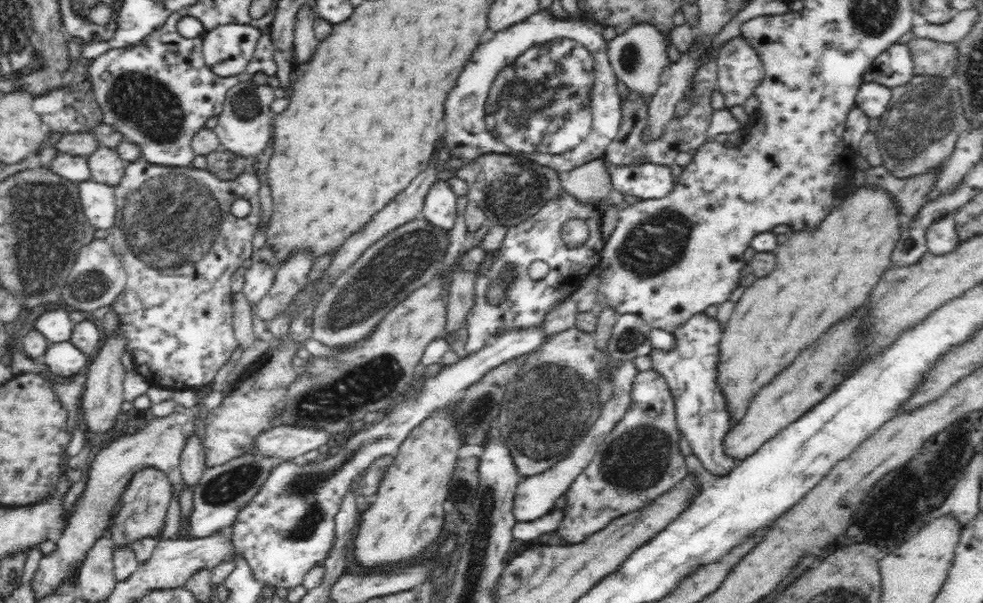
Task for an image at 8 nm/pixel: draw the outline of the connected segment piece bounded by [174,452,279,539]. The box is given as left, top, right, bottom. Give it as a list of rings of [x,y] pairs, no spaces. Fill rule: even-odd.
[[[244,452],[224,464],[207,467],[202,478],[192,488],[192,512],[185,519],[185,527],[178,528],[174,539],[201,539],[220,530],[228,531],[236,515],[254,498],[254,494],[260,490],[262,482],[278,462],[272,457]]]

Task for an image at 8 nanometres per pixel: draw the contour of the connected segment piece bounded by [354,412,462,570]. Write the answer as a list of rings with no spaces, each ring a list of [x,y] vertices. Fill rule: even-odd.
[[[435,412],[409,432],[381,478],[374,502],[359,516],[354,538],[354,559],[358,566],[366,570],[406,566],[406,562],[422,558],[426,546],[440,538],[445,517],[442,506],[461,446],[460,432],[448,412]]]

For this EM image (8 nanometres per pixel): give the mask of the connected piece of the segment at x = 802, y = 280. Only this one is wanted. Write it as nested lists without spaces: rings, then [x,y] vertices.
[[[862,185],[860,190],[854,190],[843,200],[835,202],[816,228],[794,231],[784,243],[778,244],[774,251],[776,266],[772,274],[765,276],[766,282],[748,287],[740,302],[736,303],[736,310],[724,324],[718,362],[718,384],[728,398],[727,412],[731,414],[732,421],[737,422],[746,414],[750,400],[758,390],[784,372],[804,348],[816,342],[830,326],[846,318],[852,310],[860,308],[866,302],[866,294],[874,288],[874,282],[878,282],[890,267],[890,254],[901,237],[901,224],[906,217],[892,200],[893,190],[880,190],[881,186],[878,186],[868,192],[868,188],[868,185]]]

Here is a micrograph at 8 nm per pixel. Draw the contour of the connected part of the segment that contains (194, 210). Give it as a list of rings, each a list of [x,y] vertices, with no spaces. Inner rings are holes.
[[[263,157],[250,158],[250,164],[244,173],[240,174],[232,180],[220,180],[207,169],[198,169],[194,166],[190,167],[169,167],[162,166],[157,163],[148,163],[145,160],[136,159],[128,162],[120,182],[112,187],[113,197],[117,207],[115,221],[109,231],[113,245],[113,251],[119,258],[123,270],[126,272],[126,286],[122,292],[116,297],[111,304],[116,310],[117,318],[122,320],[123,336],[127,338],[127,352],[134,357],[136,370],[154,386],[168,386],[168,388],[184,388],[184,386],[204,386],[211,384],[214,376],[224,364],[226,364],[232,354],[239,348],[239,342],[235,337],[233,329],[233,293],[230,291],[230,282],[232,282],[232,274],[236,272],[234,268],[240,268],[244,260],[248,260],[252,255],[252,239],[254,233],[259,227],[262,219],[262,209],[258,193],[260,190],[260,176],[255,173],[255,164]],[[240,198],[248,201],[252,209],[245,218],[236,218],[231,213],[231,207]]]

